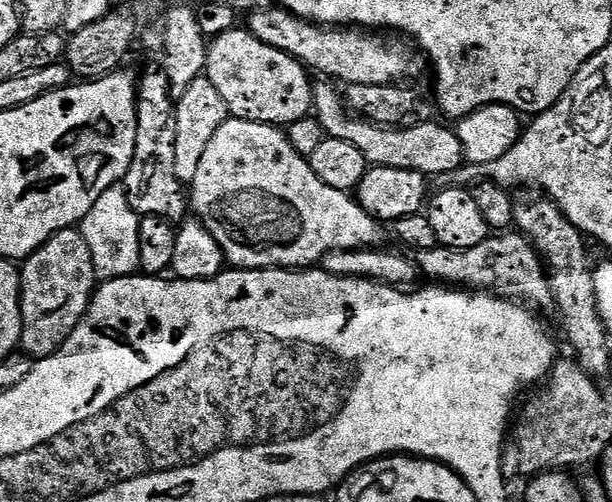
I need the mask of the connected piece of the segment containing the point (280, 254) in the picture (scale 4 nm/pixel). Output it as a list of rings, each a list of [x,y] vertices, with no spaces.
[[[231,117],[220,127],[217,135],[209,139],[209,147],[205,147],[205,155],[201,155],[201,163],[197,166],[197,175],[193,182],[195,197],[193,193],[193,213],[199,222],[217,239],[217,243],[223,252],[224,262],[231,269],[289,269],[292,271],[303,271],[308,267],[315,267],[322,262],[324,257],[331,253],[340,253],[346,249],[373,249],[382,246],[383,240],[389,237],[384,226],[373,215],[369,215],[359,206],[358,200],[351,193],[342,193],[337,187],[329,187],[313,171],[310,160],[303,157],[297,151],[293,151],[293,143],[289,143],[286,132],[282,128],[273,125],[262,125],[256,121],[242,121]]]

